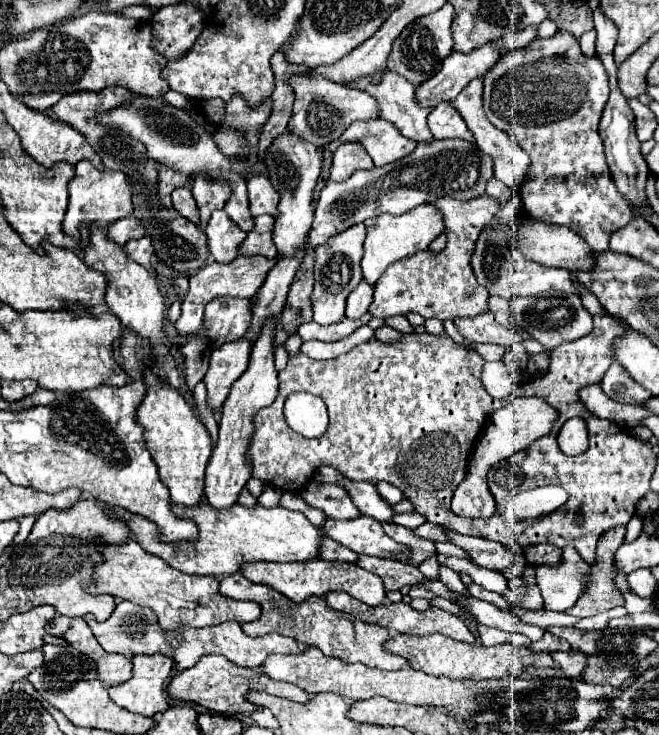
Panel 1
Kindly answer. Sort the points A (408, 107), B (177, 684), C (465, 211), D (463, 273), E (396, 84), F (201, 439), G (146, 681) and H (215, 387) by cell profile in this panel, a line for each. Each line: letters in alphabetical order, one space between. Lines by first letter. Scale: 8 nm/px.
A E
B
C D
F
G
H

